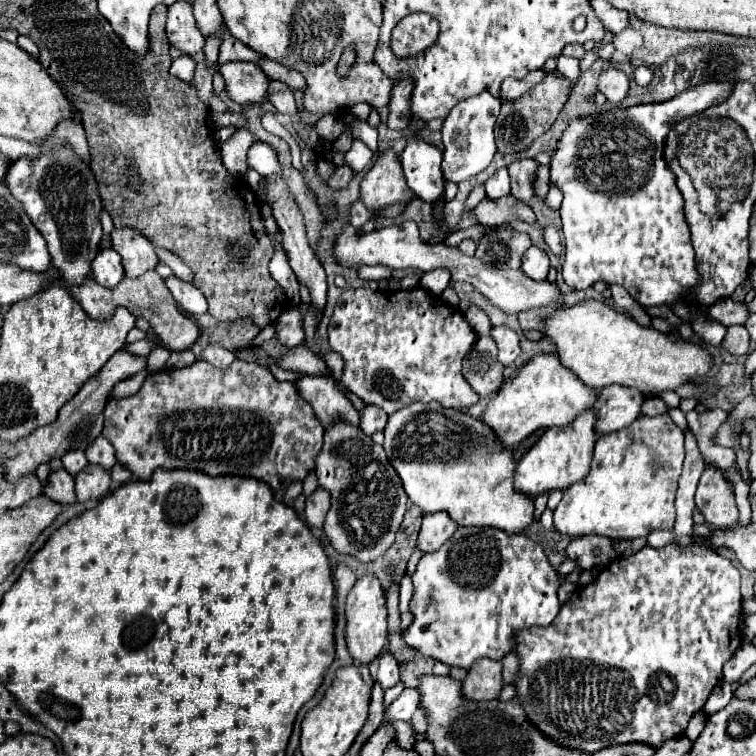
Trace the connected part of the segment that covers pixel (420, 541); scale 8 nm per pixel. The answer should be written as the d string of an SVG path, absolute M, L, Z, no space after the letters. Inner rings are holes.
M445 512L427 514L427 516L423 516L421 532L417 538L417 548L423 554L435 552L435 550L439 550L439 546L443 546L451 538L451 534L455 530L457 530L457 524L449 518L449 514L445 514Z

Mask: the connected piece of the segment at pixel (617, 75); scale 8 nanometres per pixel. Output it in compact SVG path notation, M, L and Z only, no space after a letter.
M607 68L607 70L603 70L603 74L599 78L599 90L607 96L607 100L617 104L627 96L629 78L619 68Z

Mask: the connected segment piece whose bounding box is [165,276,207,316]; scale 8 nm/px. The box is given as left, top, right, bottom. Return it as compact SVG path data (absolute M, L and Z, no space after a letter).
M169 276L169 278L165 278L165 286L169 288L175 302L191 316L199 316L199 314L207 312L207 300L205 300L203 292L199 288L195 288L193 284L181 282L177 276Z

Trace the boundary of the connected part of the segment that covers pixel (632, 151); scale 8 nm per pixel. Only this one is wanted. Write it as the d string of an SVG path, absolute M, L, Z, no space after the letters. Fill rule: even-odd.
M735 82L697 84L665 102L601 110L569 122L549 162L549 186L557 186L563 192L561 220L565 262L561 274L571 288L585 290L597 280L605 280L609 284L623 286L641 306L659 306L665 302L673 304L675 300L685 300L691 288L701 282L689 228L683 216L683 196L675 186L675 176L663 160L663 146L671 124L699 114L713 104L721 104L733 94L733 88Z

